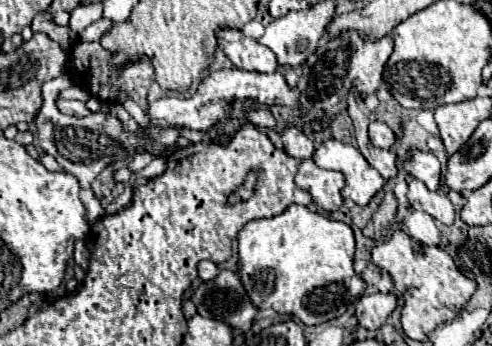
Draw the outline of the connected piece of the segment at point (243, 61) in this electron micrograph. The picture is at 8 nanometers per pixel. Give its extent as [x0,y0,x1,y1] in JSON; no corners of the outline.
[218,30,278,74]

